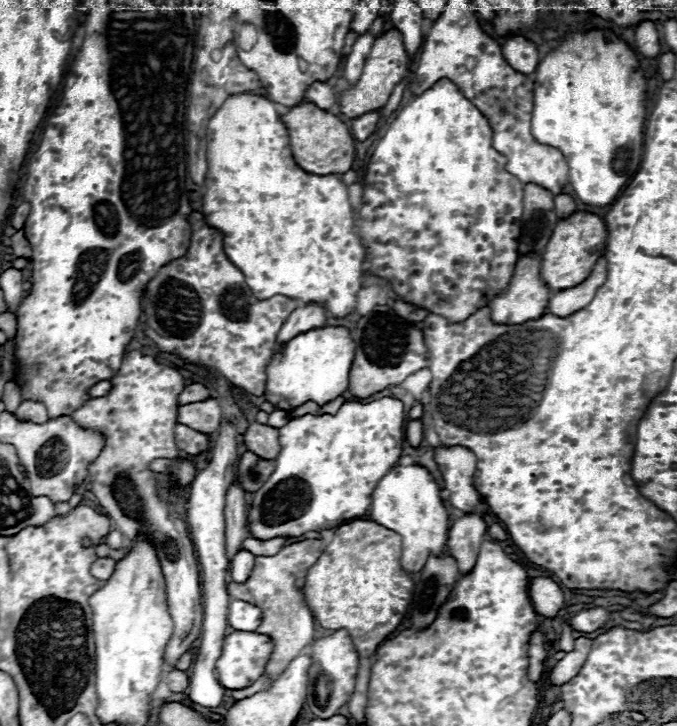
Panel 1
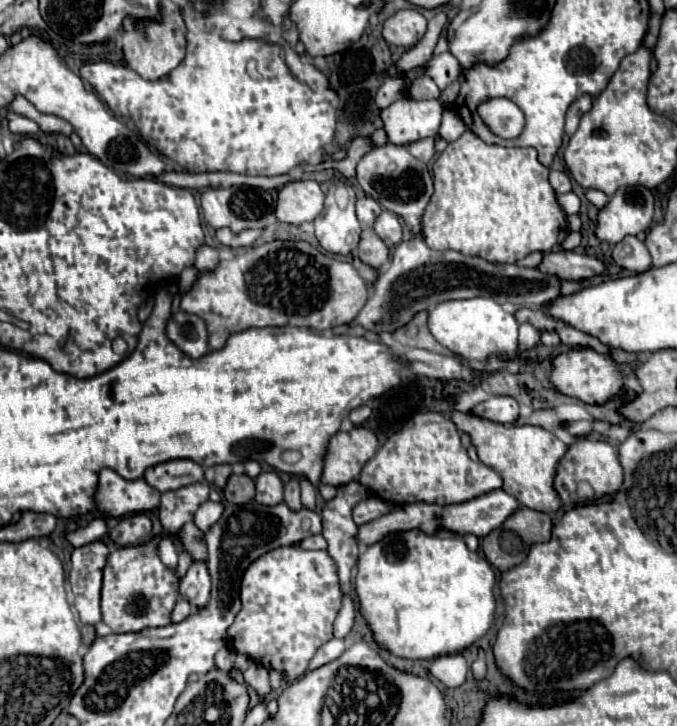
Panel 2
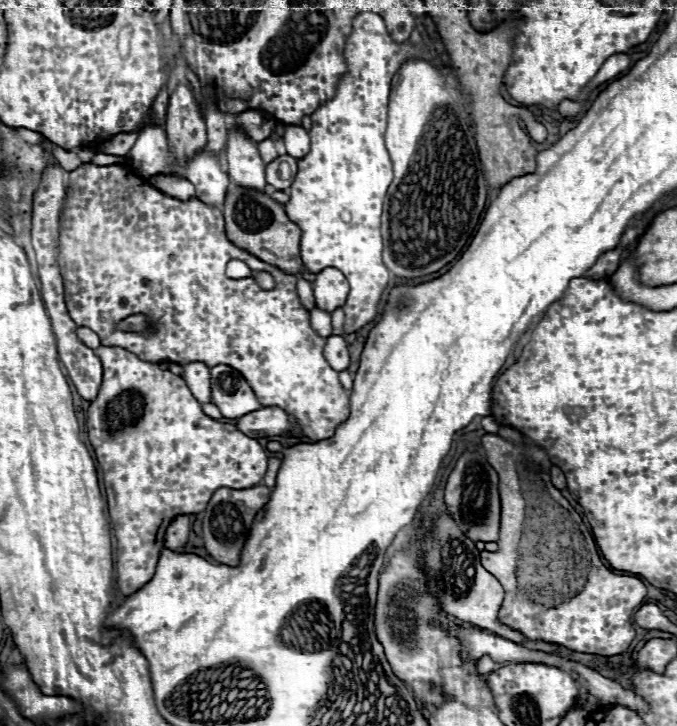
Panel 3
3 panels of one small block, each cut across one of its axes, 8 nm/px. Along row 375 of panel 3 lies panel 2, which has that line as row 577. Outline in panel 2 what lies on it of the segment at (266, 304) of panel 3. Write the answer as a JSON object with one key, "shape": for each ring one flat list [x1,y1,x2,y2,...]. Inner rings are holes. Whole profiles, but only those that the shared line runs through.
{"shape":[[298,544,274,548,254,560,242,576,242,610,228,628,228,644,266,670,282,672,282,680,292,684,306,674,316,650,332,638,340,598,336,564,328,552,304,550]]}

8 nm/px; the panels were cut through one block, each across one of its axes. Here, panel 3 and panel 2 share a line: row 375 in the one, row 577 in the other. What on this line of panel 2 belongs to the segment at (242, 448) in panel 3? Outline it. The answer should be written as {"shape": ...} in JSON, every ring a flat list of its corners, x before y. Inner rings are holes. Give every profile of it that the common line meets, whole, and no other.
{"shape":[[160,536,144,546,128,546,108,554,102,584,102,620,116,634,170,624,170,612,180,596,178,578,156,556,158,540]]}

